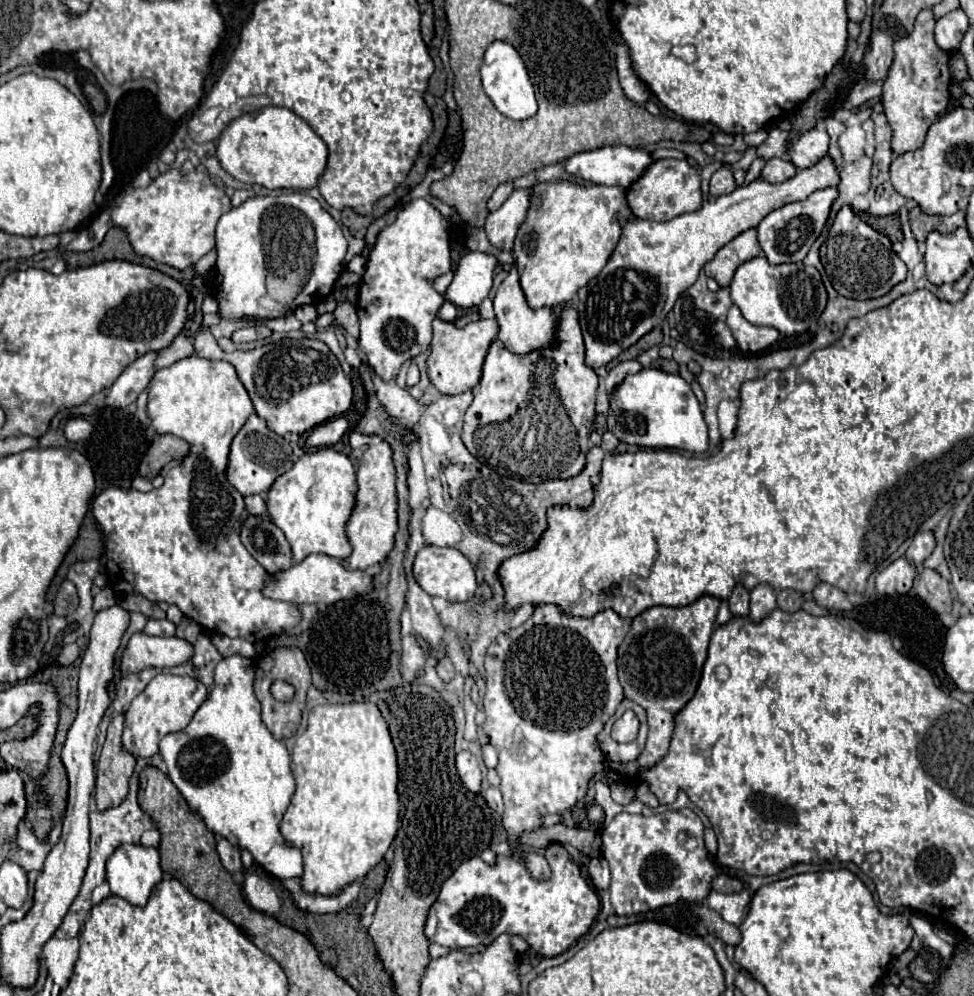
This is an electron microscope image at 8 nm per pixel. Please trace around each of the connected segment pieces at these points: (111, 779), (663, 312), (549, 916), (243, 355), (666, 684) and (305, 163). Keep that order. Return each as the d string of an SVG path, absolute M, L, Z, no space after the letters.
M119 713L107 727L107 739L97 763L97 809L115 807L125 799L129 789L129 777L133 775L135 757L123 749L121 731L125 715Z
M825 155L817 165L797 171L797 175L785 183L773 185L767 181L751 181L713 201L705 199L701 209L677 215L671 221L629 221L623 227L623 235L609 263L597 277L579 289L573 303L585 337L585 363L591 369L607 365L653 327L663 323L677 297L697 281L701 267L739 233L757 227L767 213L787 203L803 201L813 191L837 185L839 169L833 159Z
M553 843L545 849L545 857L551 867L553 877L549 881L535 881L523 863L517 863L511 855L499 855L495 865L487 865L481 857L471 857L457 867L457 871L445 881L437 901L429 911L425 925L425 935L429 941L435 941L449 949L461 947L487 947L499 935L521 935L537 953L545 957L555 957L569 949L579 937L583 937L593 925L599 913L599 897L581 877L577 863L571 859L567 849L561 843Z
M201 331L193 343L197 357L227 359L239 373L251 395L255 411L279 435L303 435L313 427L345 413L351 407L353 389L331 349L317 339L281 339L253 351L223 353L209 331Z
M703 595L685 607L651 607L631 621L631 629L619 647L619 681L625 689L625 697L639 703L647 711L649 735L643 753L635 761L605 761L605 771L613 779L633 777L641 769L657 765L667 755L675 729L673 717L697 691L719 603L721 601L711 595Z
M263 107L255 113L245 113L233 119L219 137L217 159L221 167L243 183L259 183L267 189L311 189L317 185L319 177L327 165L327 145L325 141L291 109L285 107Z

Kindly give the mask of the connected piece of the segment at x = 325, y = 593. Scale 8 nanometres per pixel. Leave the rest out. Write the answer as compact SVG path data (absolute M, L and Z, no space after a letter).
M309 555L305 561L289 567L287 571L281 571L273 575L275 579L267 583L265 595L279 601L289 601L295 605L301 603L337 603L341 599L353 599L357 595L365 595L373 591L373 577L367 575L363 569L347 569L341 559L329 557L329 555Z

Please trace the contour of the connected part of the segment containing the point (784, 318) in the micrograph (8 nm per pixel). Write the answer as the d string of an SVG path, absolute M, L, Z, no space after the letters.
M765 255L745 261L731 281L731 299L741 309L743 317L753 325L769 325L779 333L795 335L817 325L817 319L827 307L827 291L815 267L803 263L773 265Z

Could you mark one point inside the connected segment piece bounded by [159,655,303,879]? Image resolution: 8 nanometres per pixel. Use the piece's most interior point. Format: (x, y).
(230, 769)

